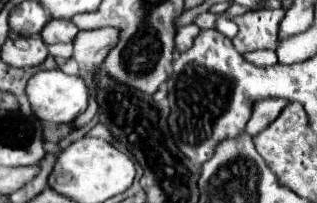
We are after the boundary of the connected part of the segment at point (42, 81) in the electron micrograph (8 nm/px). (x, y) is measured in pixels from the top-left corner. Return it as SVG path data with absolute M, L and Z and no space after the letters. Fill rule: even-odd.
M60 69L52 71L38 71L30 77L26 85L26 95L32 103L32 111L38 119L42 121L52 121L52 123L72 123L80 113L88 109L88 89L84 81L76 75L66 75Z

